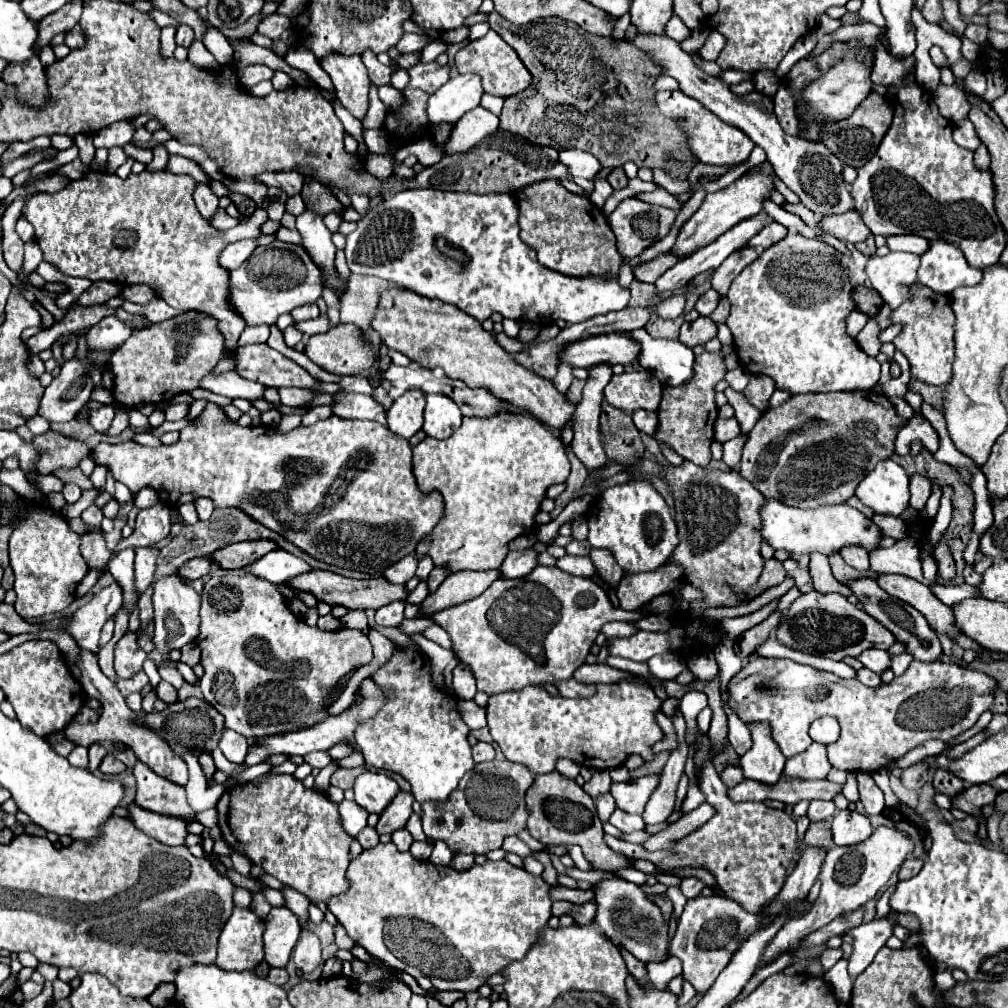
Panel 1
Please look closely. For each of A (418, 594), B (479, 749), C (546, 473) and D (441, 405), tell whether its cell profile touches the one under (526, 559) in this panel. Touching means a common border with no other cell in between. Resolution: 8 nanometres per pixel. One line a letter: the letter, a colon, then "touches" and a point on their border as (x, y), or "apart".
A: apart
B: apart
C: touches (505, 558)
D: apart

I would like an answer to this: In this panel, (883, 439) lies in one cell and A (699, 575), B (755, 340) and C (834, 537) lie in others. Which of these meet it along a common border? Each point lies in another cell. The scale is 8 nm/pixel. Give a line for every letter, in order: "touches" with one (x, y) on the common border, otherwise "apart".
A: touches (751, 483)
B: touches (831, 391)
C: touches (800, 506)

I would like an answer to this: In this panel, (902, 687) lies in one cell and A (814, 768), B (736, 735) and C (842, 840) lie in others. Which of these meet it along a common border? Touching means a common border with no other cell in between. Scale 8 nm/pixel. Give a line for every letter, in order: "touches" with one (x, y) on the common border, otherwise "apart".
A: touches (801, 752)
B: touches (741, 720)
C: apart

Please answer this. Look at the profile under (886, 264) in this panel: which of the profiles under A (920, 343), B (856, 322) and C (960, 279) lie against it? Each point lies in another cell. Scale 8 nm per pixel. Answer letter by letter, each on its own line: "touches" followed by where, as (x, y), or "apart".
A: touches (910, 298)
B: apart
C: touches (917, 270)

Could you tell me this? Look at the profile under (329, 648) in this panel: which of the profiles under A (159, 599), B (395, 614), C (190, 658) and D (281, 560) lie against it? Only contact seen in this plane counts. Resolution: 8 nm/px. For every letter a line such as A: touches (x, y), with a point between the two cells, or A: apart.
A: touches (200, 618)
B: apart
C: touches (200, 649)
D: touches (260, 578)

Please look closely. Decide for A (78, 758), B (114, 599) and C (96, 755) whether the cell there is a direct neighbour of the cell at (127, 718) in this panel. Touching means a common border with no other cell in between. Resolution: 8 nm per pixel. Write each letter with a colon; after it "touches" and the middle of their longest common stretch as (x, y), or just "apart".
A: touches (81, 746)
B: touches (89, 650)
C: touches (96, 742)

